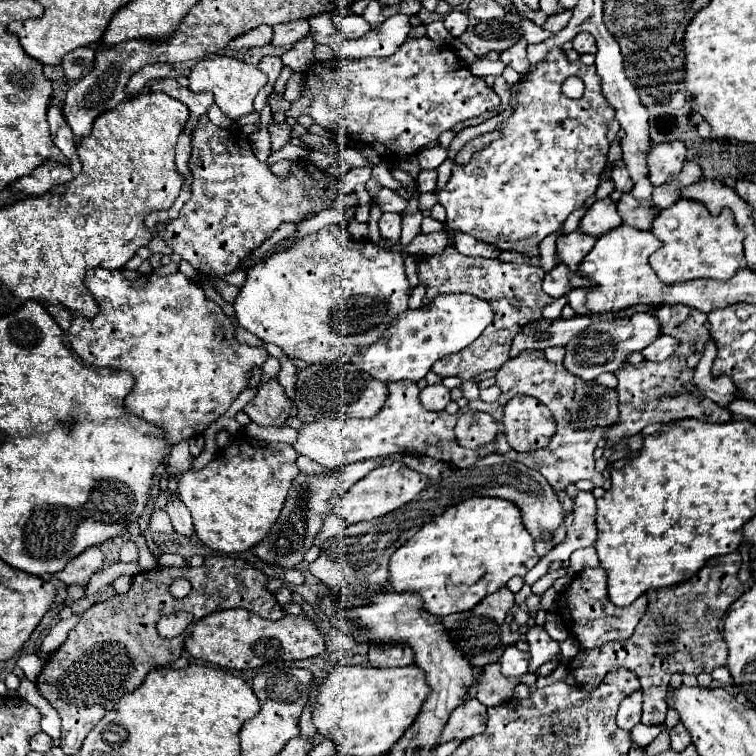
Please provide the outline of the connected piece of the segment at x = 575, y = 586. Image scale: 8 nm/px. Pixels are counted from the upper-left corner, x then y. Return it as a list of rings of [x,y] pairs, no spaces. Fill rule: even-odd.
[[[587,568],[587,570],[579,572],[559,596],[559,612],[561,612],[569,632],[585,648],[597,648],[611,640],[619,640],[619,642],[627,640],[633,634],[641,616],[645,614],[645,608],[647,608],[645,594],[639,596],[633,604],[629,604],[625,608],[617,608],[615,604],[609,604],[609,596],[605,592],[605,570],[603,568]]]

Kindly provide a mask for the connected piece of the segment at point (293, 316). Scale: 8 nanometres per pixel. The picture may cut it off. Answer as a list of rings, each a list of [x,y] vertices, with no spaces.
[[[327,226],[323,230],[317,230],[313,234],[307,234],[299,240],[293,240],[285,250],[281,252],[275,252],[271,254],[269,258],[257,262],[255,266],[251,266],[247,270],[247,280],[245,284],[241,286],[235,302],[233,302],[233,308],[235,308],[235,316],[237,316],[237,322],[249,330],[251,334],[255,334],[257,338],[261,338],[263,342],[271,342],[271,344],[277,344],[287,356],[291,358],[301,358],[305,360],[307,364],[321,364],[321,362],[349,362],[349,358],[355,354],[357,348],[361,346],[369,346],[373,344],[377,338],[379,338],[379,332],[393,320],[397,318],[397,314],[401,314],[403,310],[407,310],[407,300],[409,300],[409,294],[411,294],[411,286],[409,286],[409,280],[405,276],[405,264],[403,264],[403,254],[401,252],[389,252],[381,246],[377,246],[375,242],[371,240],[353,240],[349,236],[347,230],[343,230],[341,226]]]

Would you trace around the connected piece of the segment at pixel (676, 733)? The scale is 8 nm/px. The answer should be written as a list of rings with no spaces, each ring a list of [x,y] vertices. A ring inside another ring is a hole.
[[[681,722],[671,728],[669,736],[671,736],[671,750],[675,750],[675,752],[681,752],[681,750],[687,748],[687,744],[691,744],[689,732],[685,730],[685,726]]]

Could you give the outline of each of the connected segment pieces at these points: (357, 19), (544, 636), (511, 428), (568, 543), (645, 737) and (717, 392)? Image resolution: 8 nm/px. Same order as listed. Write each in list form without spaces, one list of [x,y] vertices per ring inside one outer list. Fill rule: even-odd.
[[[337,14],[333,18],[335,28],[345,36],[345,38],[361,38],[365,36],[371,26],[363,16],[353,16],[353,14]]]
[[[539,624],[529,628],[527,642],[529,642],[529,652],[531,652],[529,672],[535,672],[541,664],[553,660],[559,654],[559,642],[551,640],[547,630],[543,626],[539,626]]]
[[[515,396],[505,404],[503,434],[507,442],[517,450],[543,448],[555,432],[555,420],[539,400],[531,396]]]
[[[579,492],[575,498],[575,520],[567,530],[567,536],[561,544],[551,548],[547,556],[543,556],[537,566],[525,576],[527,584],[537,582],[547,570],[553,560],[567,560],[571,552],[575,552],[581,546],[591,546],[595,544],[597,528],[595,528],[595,496],[591,492]]]
[[[637,724],[633,730],[631,730],[631,738],[635,744],[641,744],[641,746],[647,746],[653,738],[657,738],[661,732],[665,730],[665,724],[657,724],[657,726],[645,726],[645,724]]]
[[[707,340],[707,344],[701,352],[701,360],[693,370],[693,382],[715,404],[727,406],[733,400],[735,384],[731,382],[729,376],[713,376],[711,374],[711,364],[713,364],[715,356],[717,356],[717,344],[713,340]]]

